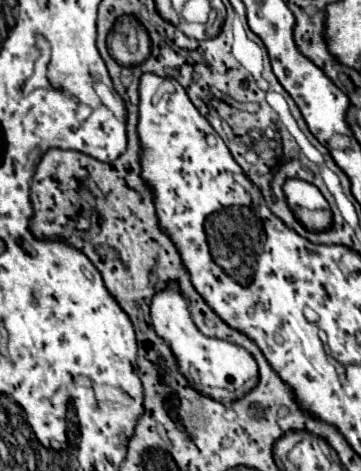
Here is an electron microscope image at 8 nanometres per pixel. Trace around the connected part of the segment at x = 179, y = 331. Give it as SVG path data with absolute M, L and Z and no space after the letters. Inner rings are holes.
M168 286L168 290L158 292L152 298L150 318L156 334L170 344L170 350L176 358L176 364L182 366L182 368L192 364L196 368L198 376L200 376L202 386L238 390L238 388L244 386L246 380L258 376L258 366L244 348L236 346L236 344L230 344L226 340L208 338L192 324L192 316L188 312L188 302L180 296L180 292L174 286Z

